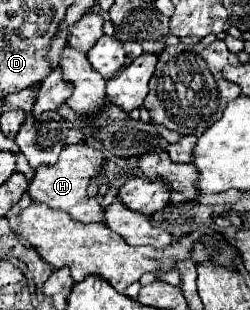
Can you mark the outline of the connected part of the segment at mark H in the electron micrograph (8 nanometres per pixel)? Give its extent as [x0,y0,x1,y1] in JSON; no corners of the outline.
[28,145,106,223]

